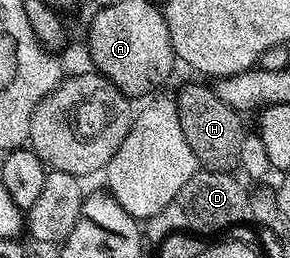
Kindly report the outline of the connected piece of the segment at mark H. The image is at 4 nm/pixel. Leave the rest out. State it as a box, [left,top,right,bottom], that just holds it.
[175,83,245,172]

